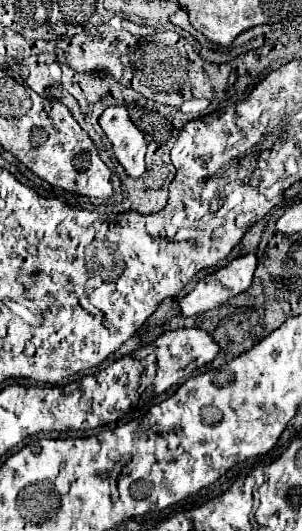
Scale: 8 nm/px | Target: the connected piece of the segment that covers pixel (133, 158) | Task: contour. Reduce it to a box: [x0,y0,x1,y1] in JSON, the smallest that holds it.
[98,106,146,178]

